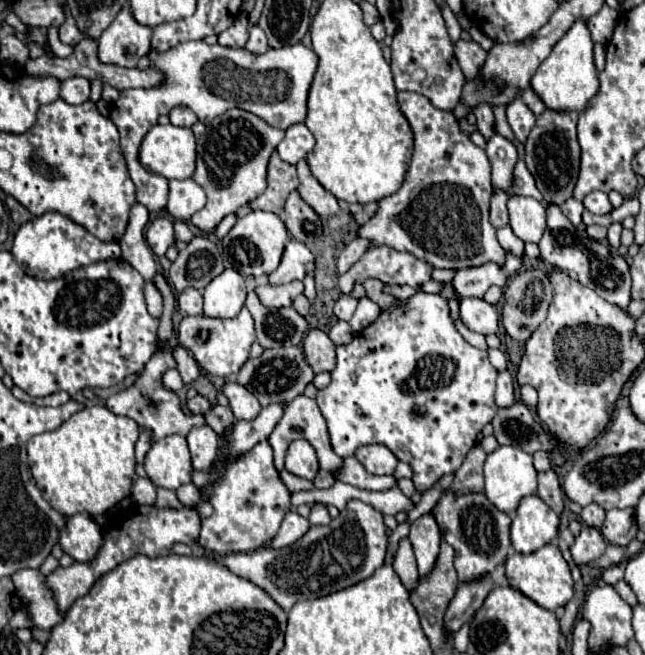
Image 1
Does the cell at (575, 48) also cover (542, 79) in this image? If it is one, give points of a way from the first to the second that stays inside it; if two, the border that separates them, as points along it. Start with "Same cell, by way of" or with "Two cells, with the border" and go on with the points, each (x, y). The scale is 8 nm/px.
Same cell, by way of (555, 81)

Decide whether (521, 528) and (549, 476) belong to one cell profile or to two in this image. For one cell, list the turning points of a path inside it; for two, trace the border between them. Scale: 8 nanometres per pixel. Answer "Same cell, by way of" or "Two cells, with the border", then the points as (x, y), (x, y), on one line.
Two cells, with the border (536, 495), (560, 516)

